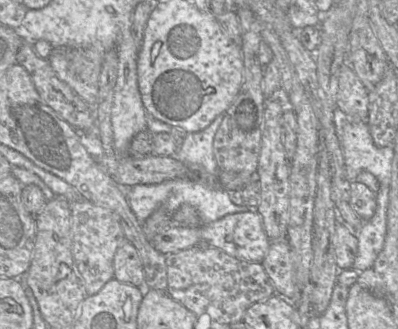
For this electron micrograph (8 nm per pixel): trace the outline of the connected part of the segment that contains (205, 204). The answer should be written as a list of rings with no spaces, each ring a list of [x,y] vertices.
[[[224,113],[218,115],[205,129],[188,133],[184,142],[177,149],[174,157],[194,171],[195,175],[192,179],[173,179],[160,184],[139,184],[128,188],[127,199],[140,224],[157,209],[166,209],[173,215],[183,203],[196,209],[202,224],[217,221],[228,214],[257,211],[257,207],[233,204],[229,192],[223,189],[219,183],[218,175],[221,170],[215,160],[213,142],[223,118]]]

